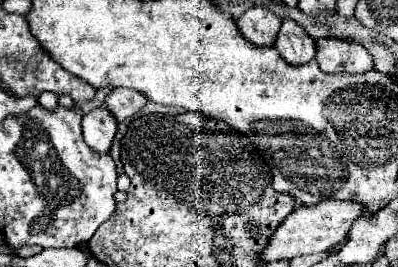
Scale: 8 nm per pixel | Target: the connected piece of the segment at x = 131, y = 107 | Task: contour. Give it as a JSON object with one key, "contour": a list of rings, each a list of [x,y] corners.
{"contour":[[[112,89],[106,97],[106,107],[112,111],[112,115],[118,121],[124,121],[126,117],[132,117],[148,103],[148,97],[132,91],[132,89]]]}

